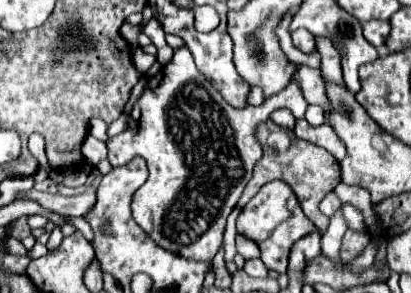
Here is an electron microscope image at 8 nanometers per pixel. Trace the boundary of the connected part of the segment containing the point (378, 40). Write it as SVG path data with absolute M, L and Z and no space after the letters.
M365 21L363 23L363 37L375 45L381 47L389 35L389 23L387 21Z

